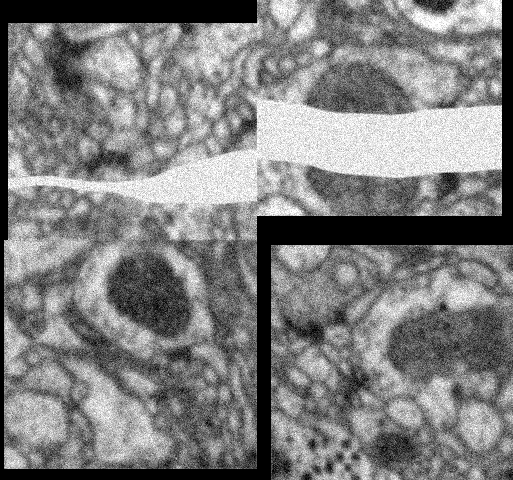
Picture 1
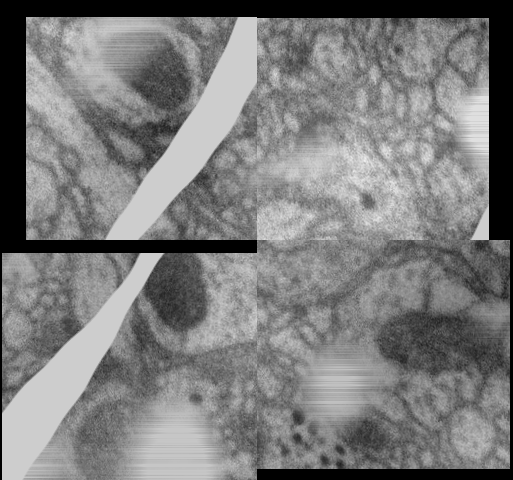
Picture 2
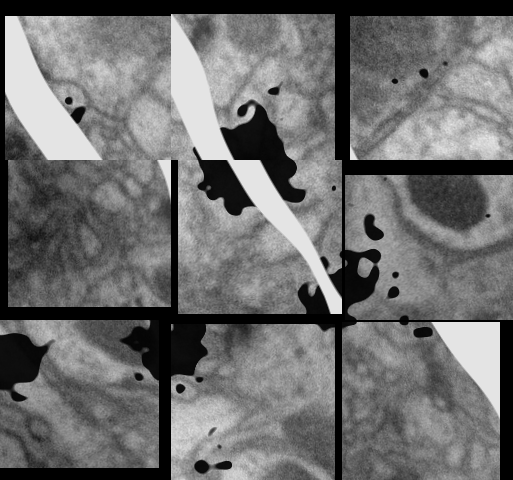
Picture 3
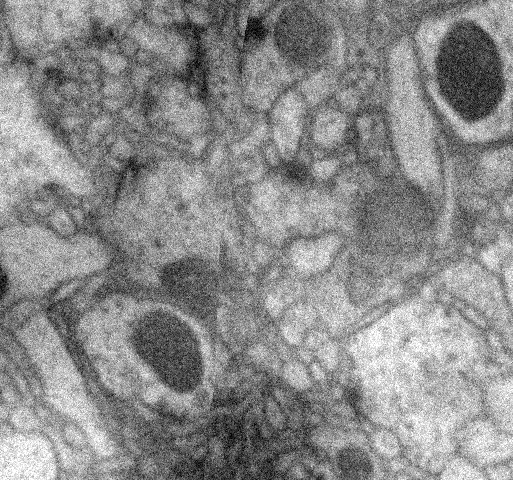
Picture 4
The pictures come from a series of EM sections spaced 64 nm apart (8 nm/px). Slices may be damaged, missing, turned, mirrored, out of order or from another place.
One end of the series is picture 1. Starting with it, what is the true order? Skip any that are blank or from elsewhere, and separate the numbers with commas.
1, 2, 3, 4

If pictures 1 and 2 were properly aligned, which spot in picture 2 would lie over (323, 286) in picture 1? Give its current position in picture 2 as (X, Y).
(305, 268)

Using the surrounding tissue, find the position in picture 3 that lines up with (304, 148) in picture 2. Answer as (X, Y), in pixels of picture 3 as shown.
(237, 345)

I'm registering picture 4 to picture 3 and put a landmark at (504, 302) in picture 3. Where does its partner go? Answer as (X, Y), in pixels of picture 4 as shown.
(493, 200)

